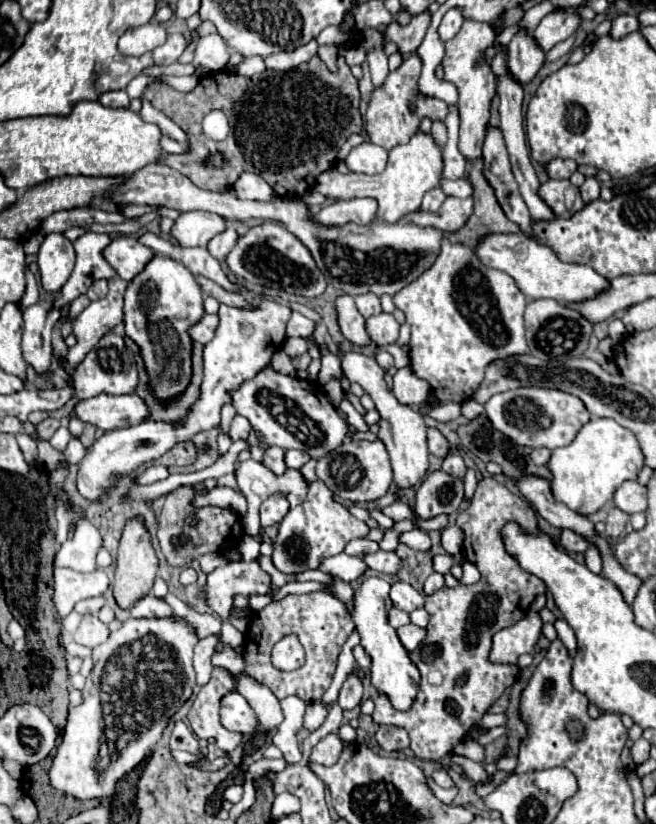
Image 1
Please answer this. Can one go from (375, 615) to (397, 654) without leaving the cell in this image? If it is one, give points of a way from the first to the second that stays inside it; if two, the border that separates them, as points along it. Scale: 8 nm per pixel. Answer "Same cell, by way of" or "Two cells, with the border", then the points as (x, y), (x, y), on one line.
Same cell, by way of (394, 654)

